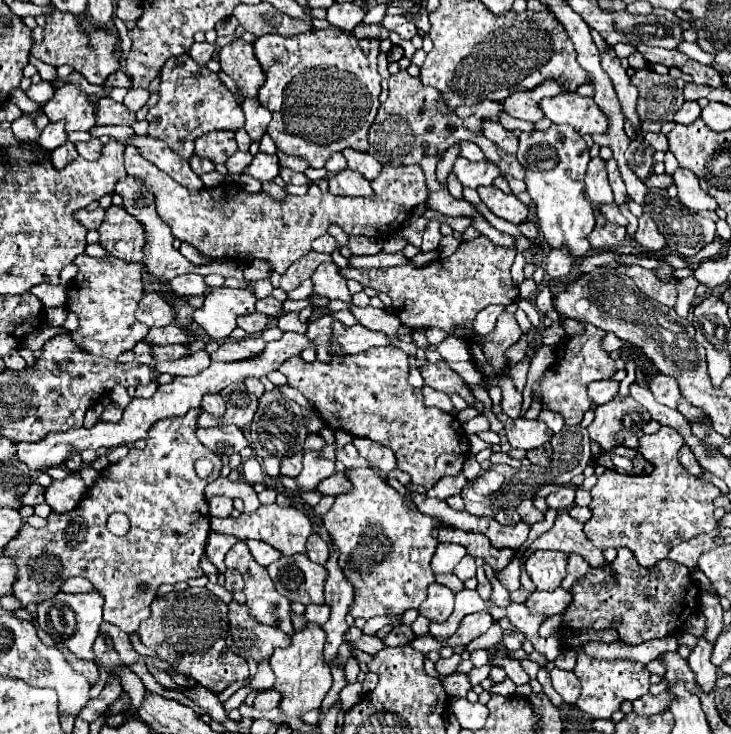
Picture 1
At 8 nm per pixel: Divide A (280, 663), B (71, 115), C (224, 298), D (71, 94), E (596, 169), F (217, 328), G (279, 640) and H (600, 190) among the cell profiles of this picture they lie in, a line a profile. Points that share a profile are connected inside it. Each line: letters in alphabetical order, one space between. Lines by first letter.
A
B D
C F
E H
G

